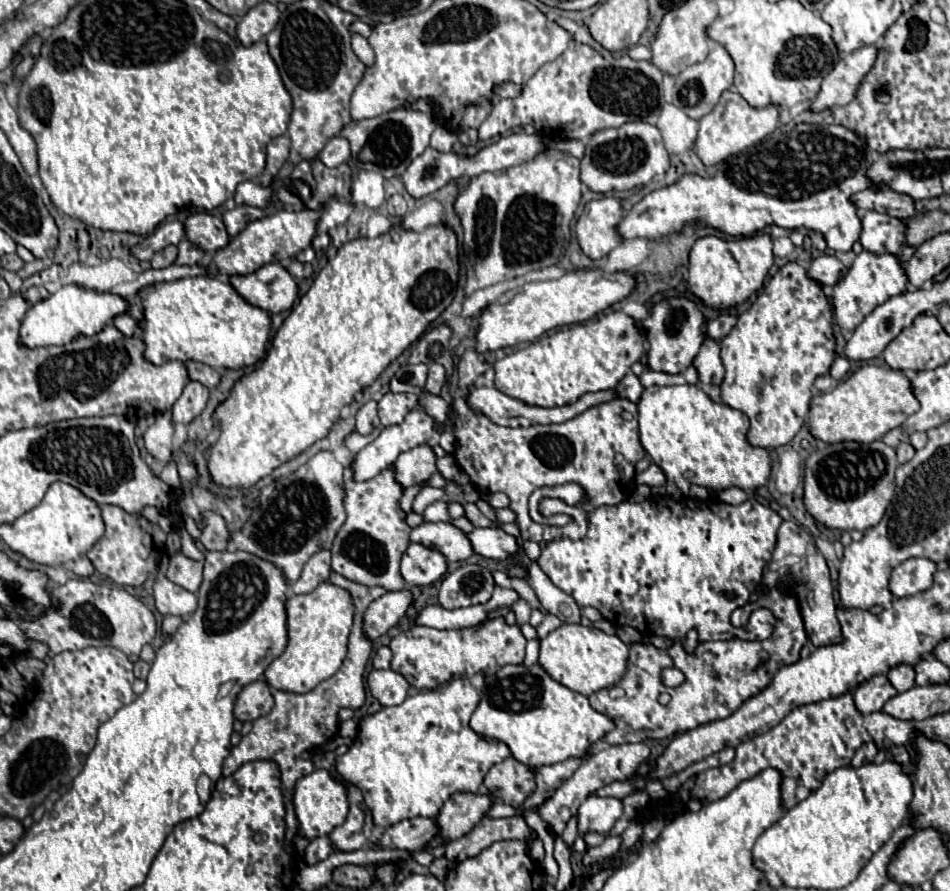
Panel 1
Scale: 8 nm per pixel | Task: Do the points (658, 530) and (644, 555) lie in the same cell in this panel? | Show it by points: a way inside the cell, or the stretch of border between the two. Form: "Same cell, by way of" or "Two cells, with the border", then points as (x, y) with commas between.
Same cell, by way of (649, 543)

